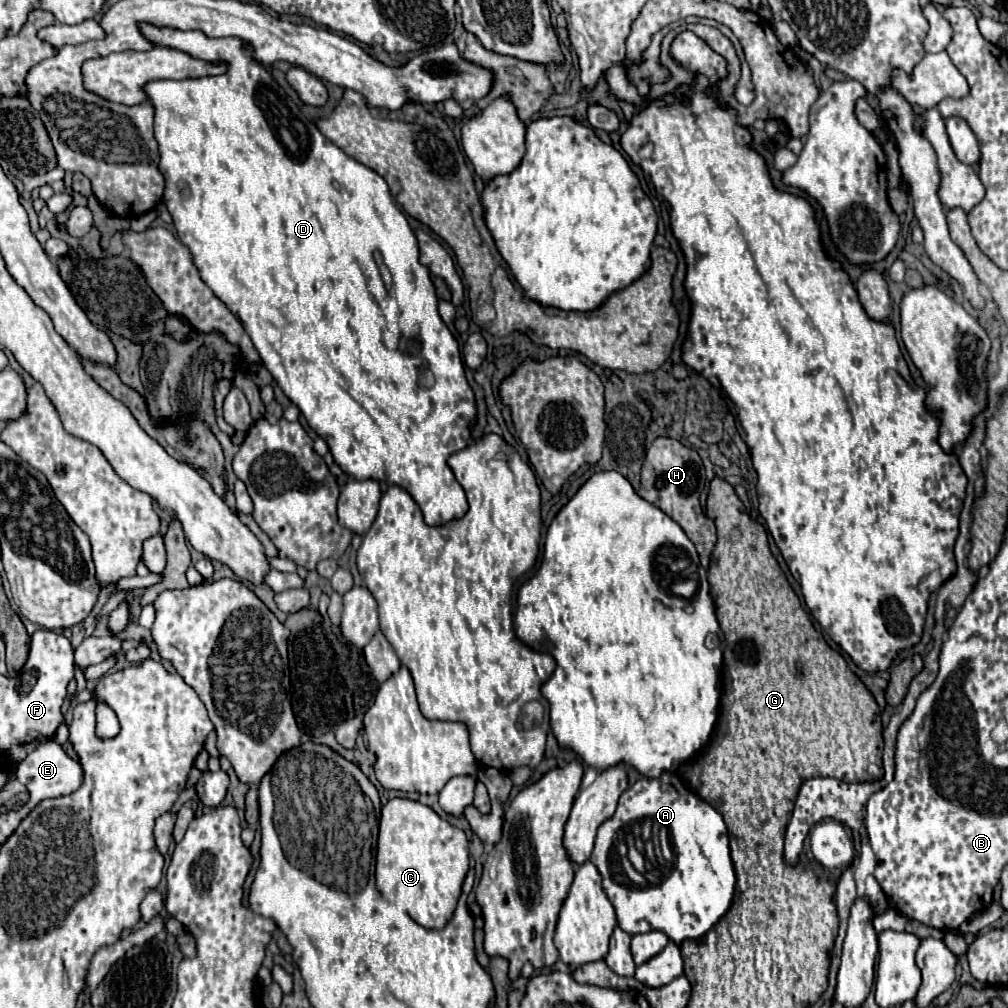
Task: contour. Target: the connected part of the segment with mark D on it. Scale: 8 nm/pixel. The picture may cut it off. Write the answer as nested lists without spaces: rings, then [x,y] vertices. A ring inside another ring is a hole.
[[[146,23],[140,25],[146,39],[150,39],[156,45],[180,49],[196,59],[206,61],[226,61],[228,71],[218,77],[200,77],[200,79],[182,79],[182,81],[152,81],[146,85],[146,93],[152,99],[152,105],[156,109],[154,119],[154,135],[160,149],[160,173],[166,179],[166,191],[164,191],[164,203],[174,219],[174,227],[178,231],[180,241],[192,251],[194,263],[200,269],[200,277],[204,283],[214,291],[214,295],[226,303],[226,307],[240,319],[246,333],[250,335],[256,351],[262,357],[264,367],[270,371],[278,387],[284,391],[284,395],[302,411],[306,417],[310,429],[314,429],[326,443],[334,457],[334,463],[348,475],[352,475],[358,481],[374,479],[382,481],[386,485],[398,485],[404,491],[410,493],[410,497],[420,507],[426,525],[438,527],[446,525],[454,519],[462,519],[468,511],[468,501],[462,485],[456,481],[448,457],[456,451],[466,449],[472,443],[470,435],[470,423],[476,421],[476,399],[474,391],[466,381],[464,363],[460,355],[458,341],[450,333],[450,329],[444,325],[444,321],[438,315],[438,297],[434,293],[434,285],[428,273],[428,267],[424,267],[418,261],[418,241],[412,233],[404,213],[396,207],[390,189],[386,181],[370,167],[358,163],[356,159],[348,157],[344,151],[340,151],[332,141],[328,141],[314,123],[310,123],[298,109],[298,105],[292,101],[290,95],[284,93],[284,89],[272,79],[272,75],[244,51],[244,43],[238,39],[208,39],[206,35],[200,35],[200,31],[172,31],[172,29],[160,29],[160,27],[148,27]],[[184,181],[190,187],[190,197],[182,199],[178,193],[178,183]],[[374,253],[382,255],[384,265],[392,273],[392,289],[388,291],[384,287],[384,281],[380,277],[380,269],[376,265]],[[400,337],[406,339],[418,339],[420,353],[408,355],[400,349]]]

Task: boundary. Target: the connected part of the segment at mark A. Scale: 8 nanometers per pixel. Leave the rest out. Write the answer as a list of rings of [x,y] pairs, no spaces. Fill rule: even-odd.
[[[664,773],[660,775],[660,779],[638,779],[632,787],[628,787],[618,801],[618,809],[612,815],[612,819],[604,821],[598,829],[596,841],[594,841],[594,853],[590,857],[590,861],[596,865],[596,869],[602,875],[602,887],[606,897],[610,899],[610,903],[614,905],[616,911],[616,919],[618,919],[618,927],[622,931],[626,931],[628,935],[636,935],[636,933],[648,933],[648,931],[662,931],[666,933],[666,937],[670,941],[674,941],[676,945],[680,945],[686,939],[700,939],[704,937],[730,909],[732,905],[732,897],[734,897],[734,887],[736,887],[736,875],[734,875],[734,865],[730,859],[730,847],[728,847],[728,829],[726,823],[722,819],[722,815],[710,807],[704,799],[700,799],[698,795],[694,795],[692,791],[688,791],[680,779],[672,773]]]

